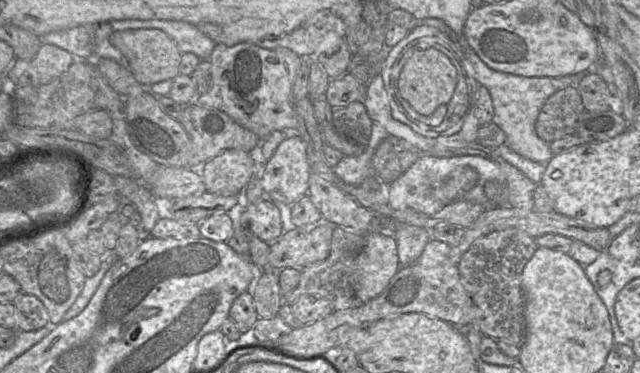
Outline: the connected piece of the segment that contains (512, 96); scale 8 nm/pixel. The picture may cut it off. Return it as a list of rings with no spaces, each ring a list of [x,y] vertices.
[[[425,41],[420,43],[420,50],[435,48],[444,53],[457,69],[462,69],[462,58],[467,58],[474,72],[474,77],[481,85],[488,89],[494,106],[493,123],[498,125],[506,134],[507,145],[517,154],[540,164],[547,164],[553,157],[549,143],[540,139],[535,130],[539,113],[546,100],[559,90],[568,87],[577,87],[584,74],[575,74],[563,77],[524,77],[491,69],[484,63],[470,46],[470,50],[460,53],[444,41]]]

